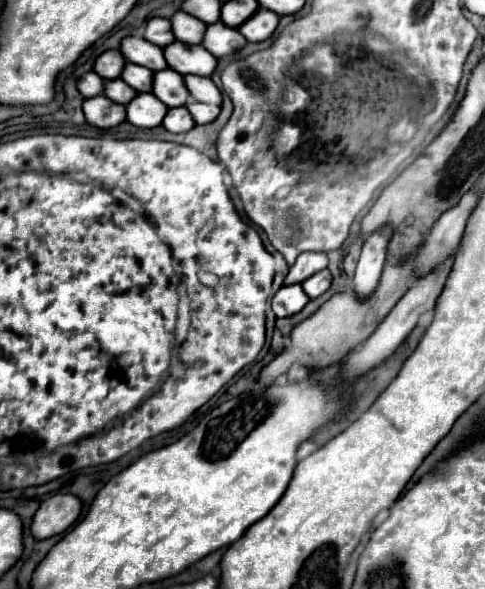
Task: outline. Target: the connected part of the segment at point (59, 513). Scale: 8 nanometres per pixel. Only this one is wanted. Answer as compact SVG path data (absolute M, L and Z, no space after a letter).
M54 494L46 498L32 520L32 534L38 540L62 534L82 512L82 500L74 494Z

